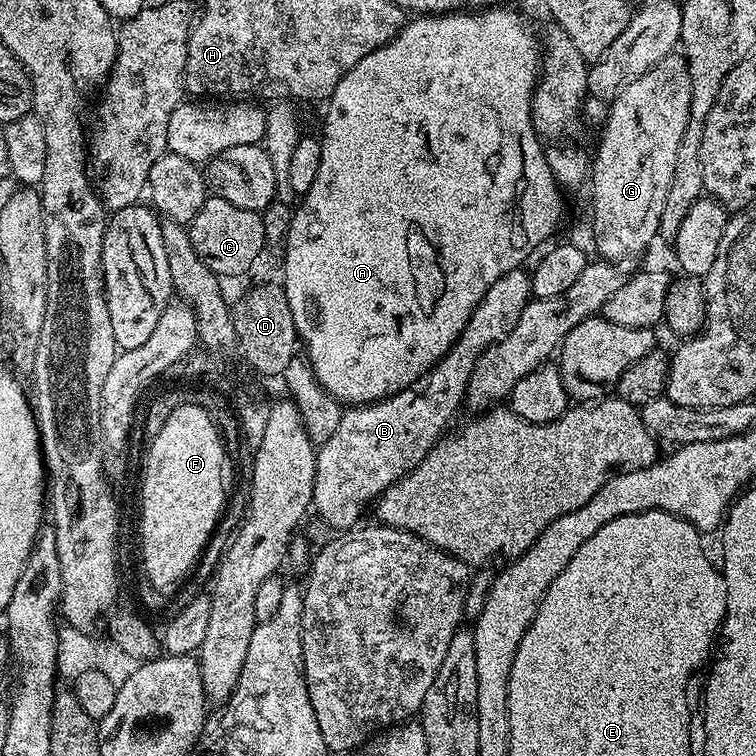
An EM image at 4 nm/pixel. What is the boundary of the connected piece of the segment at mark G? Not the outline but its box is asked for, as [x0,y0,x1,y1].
[590,55,690,262]

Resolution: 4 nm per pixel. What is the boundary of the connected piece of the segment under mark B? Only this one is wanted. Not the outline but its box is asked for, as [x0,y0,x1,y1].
[312,267,532,530]

